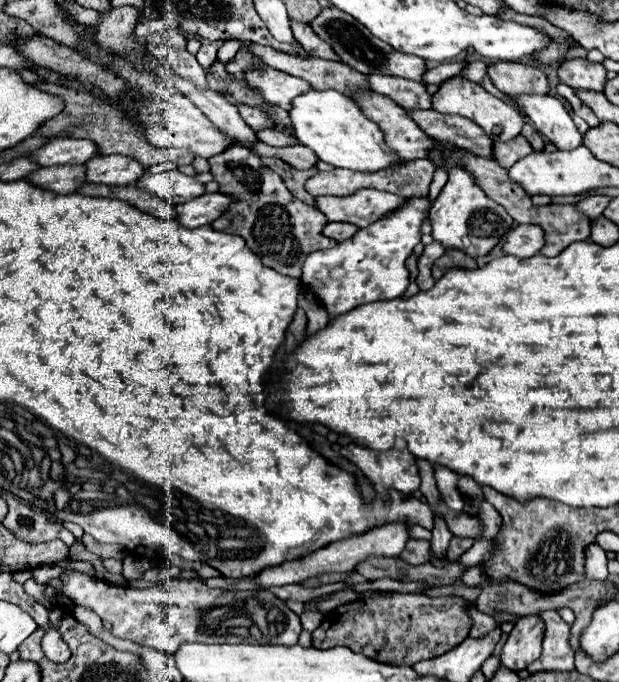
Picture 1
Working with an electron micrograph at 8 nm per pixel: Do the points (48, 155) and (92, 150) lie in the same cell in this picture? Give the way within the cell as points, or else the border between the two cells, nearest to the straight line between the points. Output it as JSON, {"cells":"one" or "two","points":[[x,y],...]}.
{"cells":"one","points":[[70,144]]}

